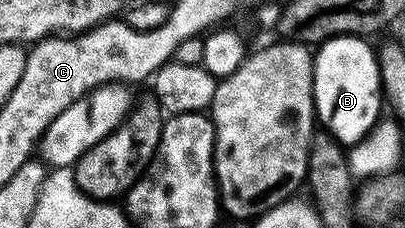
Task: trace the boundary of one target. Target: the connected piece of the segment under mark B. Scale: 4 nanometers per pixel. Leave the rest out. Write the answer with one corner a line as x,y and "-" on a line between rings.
344,33
336,35
325,43
318,44
314,52
315,60
315,114
322,130
333,136
340,145
354,145
366,139
376,130
379,110
385,107
383,82
379,76
379,56
374,46
366,43
366,38

